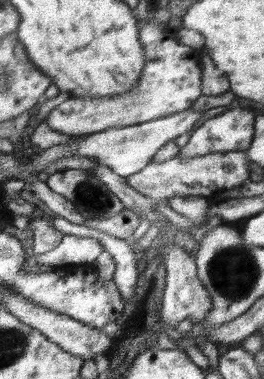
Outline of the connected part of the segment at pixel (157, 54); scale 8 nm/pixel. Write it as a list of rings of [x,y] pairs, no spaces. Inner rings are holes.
[[[153,19],[139,23],[138,37],[146,58],[141,76],[134,87],[120,95],[106,97],[69,97],[45,118],[50,129],[64,135],[85,135],[111,127],[126,127],[158,119],[168,114],[188,110],[200,97],[203,50],[193,49],[173,41],[174,32],[156,25]]]

